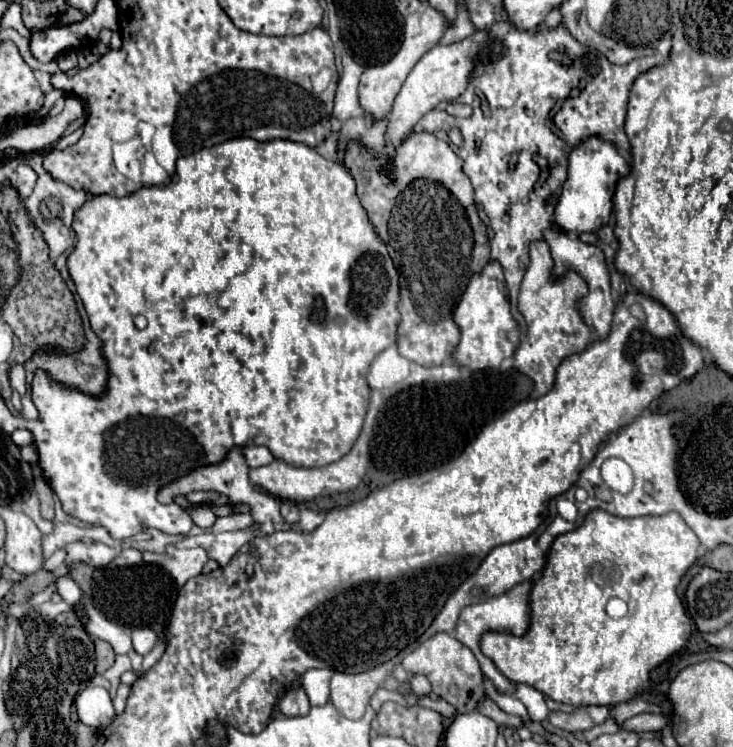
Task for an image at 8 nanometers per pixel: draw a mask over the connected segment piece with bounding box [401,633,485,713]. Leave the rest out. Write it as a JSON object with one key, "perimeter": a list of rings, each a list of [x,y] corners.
{"perimeter":[[[437,633],[431,639],[419,643],[417,649],[403,657],[401,665],[407,673],[423,673],[433,685],[433,693],[455,705],[459,713],[475,711],[477,701],[485,695],[481,689],[483,673],[479,669],[475,655],[449,633]]]}

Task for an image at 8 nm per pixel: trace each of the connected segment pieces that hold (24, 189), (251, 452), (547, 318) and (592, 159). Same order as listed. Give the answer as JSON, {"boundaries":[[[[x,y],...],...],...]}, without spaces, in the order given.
{"boundaries":[[[[21,163],[21,165],[17,167],[17,175],[15,175],[15,179],[13,179],[13,187],[17,189],[21,201],[25,201],[25,197],[29,197],[29,193],[33,191],[35,179],[37,179],[37,175],[35,175],[35,171],[33,171],[29,165]]],[[[259,445],[243,447],[243,453],[245,453],[245,461],[249,467],[261,467],[273,461],[273,455],[269,453],[267,447],[259,447]]],[[[539,239],[531,245],[531,265],[525,273],[519,293],[519,311],[527,321],[527,339],[523,335],[519,343],[519,351],[515,351],[513,367],[521,373],[529,375],[535,381],[533,397],[543,397],[549,389],[553,389],[555,373],[559,363],[571,355],[583,351],[593,335],[593,329],[583,321],[579,313],[579,301],[587,297],[589,289],[585,279],[575,271],[565,271],[559,277],[553,277],[553,257],[549,245]]],[[[591,137],[579,147],[575,147],[569,155],[569,167],[567,167],[567,181],[563,183],[557,207],[555,207],[555,223],[563,227],[565,231],[591,231],[603,227],[613,213],[613,193],[617,189],[617,181],[629,173],[629,167],[625,159],[619,155],[619,151],[599,139]]]]}

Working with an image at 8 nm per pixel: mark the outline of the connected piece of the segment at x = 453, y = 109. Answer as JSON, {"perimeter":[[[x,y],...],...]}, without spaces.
{"perimeter":[[[449,103],[447,109],[445,109],[449,115],[455,115],[455,117],[469,117],[473,113],[473,109],[469,105],[463,105],[463,103]]]}

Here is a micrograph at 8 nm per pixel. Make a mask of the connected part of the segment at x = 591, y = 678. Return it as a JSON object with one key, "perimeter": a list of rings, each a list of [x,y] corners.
{"perimeter":[[[593,509],[585,515],[583,523],[577,529],[555,537],[555,541],[551,543],[547,563],[545,563],[541,575],[535,579],[531,593],[529,593],[531,625],[529,625],[527,633],[525,635],[513,635],[509,631],[487,631],[481,635],[479,647],[507,679],[511,679],[513,683],[527,683],[527,685],[539,689],[541,693],[549,695],[553,701],[569,703],[575,707],[617,705],[617,703],[629,701],[637,691],[641,691],[645,685],[649,685],[649,671],[651,669],[655,669],[661,663],[667,663],[673,657],[680,655],[677,653],[685,650],[687,639],[691,635],[691,619],[687,617],[683,603],[675,593],[675,587],[679,585],[685,571],[697,561],[697,555],[699,555],[699,539],[689,529],[689,525],[683,521],[683,517],[677,511],[657,515],[657,517],[617,517],[605,509]]]}

